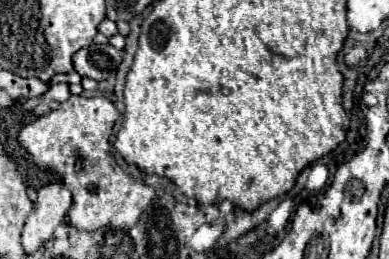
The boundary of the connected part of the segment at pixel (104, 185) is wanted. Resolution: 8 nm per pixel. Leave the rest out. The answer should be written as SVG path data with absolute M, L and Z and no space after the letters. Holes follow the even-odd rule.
M70 95L70 99L60 103L58 109L22 127L18 135L20 145L26 147L34 163L40 169L56 171L62 177L64 185L72 191L74 203L68 211L68 217L70 223L80 231L96 231L106 225L130 229L140 221L140 215L156 201L154 189L130 177L112 155L110 133L118 117L118 109L106 97ZM78 161L90 163L84 167L84 173L76 171L74 163ZM88 183L94 183L96 191L90 193L86 189Z

